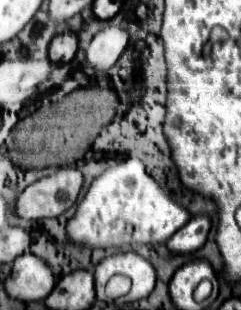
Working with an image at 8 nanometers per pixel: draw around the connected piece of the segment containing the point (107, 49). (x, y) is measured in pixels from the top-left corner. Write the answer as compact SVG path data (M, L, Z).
M118 25L104 27L88 45L86 59L96 71L108 71L128 47L128 33Z

